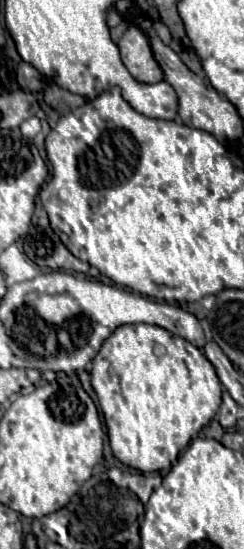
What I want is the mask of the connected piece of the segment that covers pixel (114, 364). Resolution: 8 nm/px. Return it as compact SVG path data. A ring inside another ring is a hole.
M151 324L119 326L103 342L103 348L93 360L91 384L105 416L107 436L115 458L125 466L137 468L141 472L169 470L169 466L177 462L181 450L185 450L187 444L199 434L199 430L213 420L221 406L221 382L205 354L181 336Z

